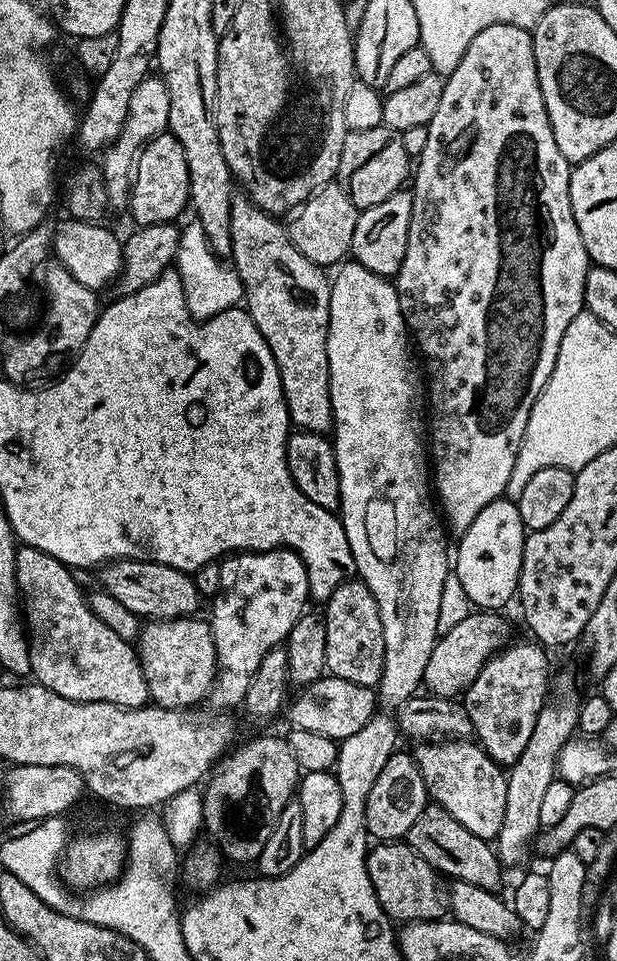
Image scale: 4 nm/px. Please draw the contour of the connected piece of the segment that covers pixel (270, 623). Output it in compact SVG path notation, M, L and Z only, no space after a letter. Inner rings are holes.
M271 548L269 552L244 554L240 558L232 592L225 591L213 603L217 604L210 615L216 643L216 681L212 683L210 701L216 710L239 709L243 705L254 670L258 670L271 648L281 647L287 641L288 631L310 604L308 567L291 548Z

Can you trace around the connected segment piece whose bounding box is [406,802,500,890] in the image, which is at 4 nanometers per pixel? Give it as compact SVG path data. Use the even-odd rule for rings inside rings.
M435 802L427 804L418 822L410 826L406 842L414 851L422 854L422 858L426 858L426 862L430 862L441 877L470 882L489 890L499 889L500 876L496 873L498 857L493 845L478 838L478 834L470 834L470 830L466 830L466 826L455 820L442 805Z

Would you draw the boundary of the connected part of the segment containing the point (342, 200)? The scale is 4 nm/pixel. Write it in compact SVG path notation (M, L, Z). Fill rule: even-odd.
M339 183L325 184L295 209L293 216L296 217L292 224L287 225L288 236L292 239L293 246L302 250L302 254L306 254L310 262L321 266L336 266L351 253L357 215L354 202L344 193Z

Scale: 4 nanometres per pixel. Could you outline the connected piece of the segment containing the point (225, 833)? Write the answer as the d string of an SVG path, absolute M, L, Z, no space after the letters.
M260 736L249 744L241 746L237 752L229 751L211 769L206 783L203 785L203 829L209 832L221 857L237 860L240 864L251 865L262 854L262 846L266 846L266 838L270 838L270 830L274 822L278 822L278 814L289 800L293 799L301 779L302 771L296 764L295 756L288 748L287 739L276 736Z

